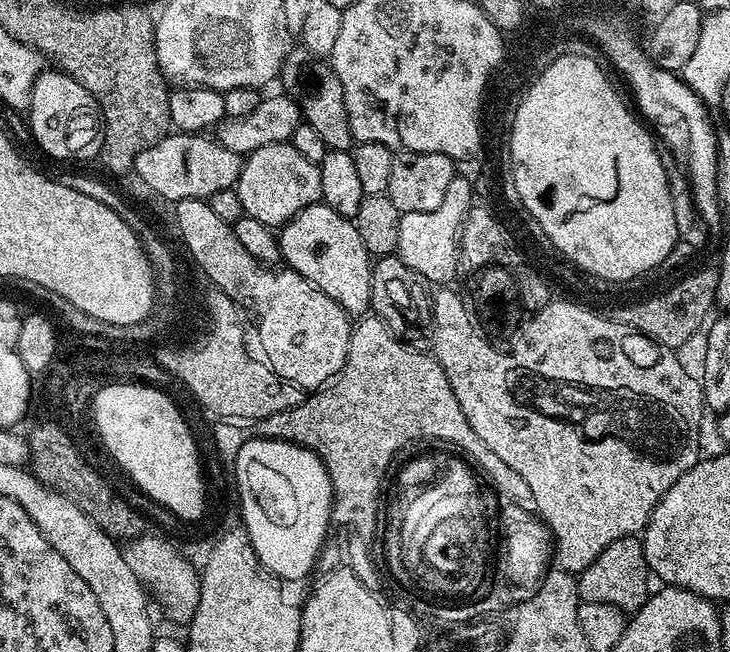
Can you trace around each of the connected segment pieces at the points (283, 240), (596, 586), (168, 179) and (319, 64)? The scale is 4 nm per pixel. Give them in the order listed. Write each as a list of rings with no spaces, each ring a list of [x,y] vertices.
[[[326,203],[311,204],[306,206],[293,220],[288,221],[279,229],[280,254],[286,261],[287,267],[292,271],[302,274],[320,291],[324,300],[333,300],[338,306],[342,306],[349,314],[364,314],[369,311],[372,299],[370,298],[370,278],[372,277],[373,261],[362,238],[356,229],[355,223],[349,217],[338,214]]]
[[[639,535],[618,538],[618,542],[610,542],[586,570],[576,576],[576,592],[583,602],[606,602],[606,606],[618,606],[625,614],[637,612],[650,595],[650,573],[644,542]]]
[[[169,134],[154,146],[136,153],[134,176],[154,195],[169,202],[199,200],[232,188],[240,177],[242,164],[241,153],[227,150],[207,135]]]
[[[303,46],[293,47],[280,68],[278,84],[284,90],[304,88],[304,93],[298,96],[303,123],[314,126],[314,131],[322,137],[322,142],[326,142],[329,150],[347,152],[353,147],[350,118],[346,114],[346,94],[342,94],[342,82],[338,82],[338,74],[334,74],[327,59],[310,54],[310,50]]]

